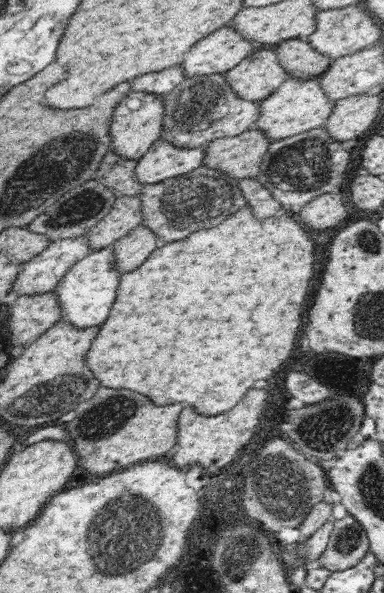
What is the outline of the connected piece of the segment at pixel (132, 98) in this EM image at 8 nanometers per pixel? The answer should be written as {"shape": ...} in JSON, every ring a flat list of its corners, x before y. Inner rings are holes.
{"shape":[[133,90,118,105,112,123,112,147,129,159,141,159,153,143,161,140,166,123,166,93]]}

